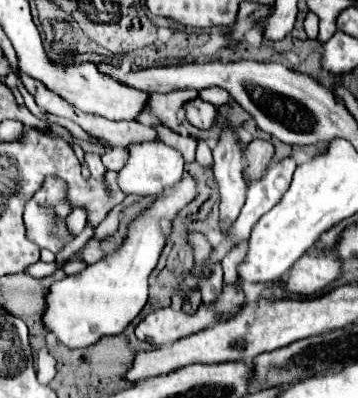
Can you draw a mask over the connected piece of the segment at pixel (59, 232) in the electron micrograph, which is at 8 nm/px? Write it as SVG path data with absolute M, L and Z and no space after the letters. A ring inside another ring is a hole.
M48 178L24 210L24 222L30 238L40 248L48 248L57 254L64 242L73 239L64 228L70 212L72 206L66 202L66 184L58 178Z

